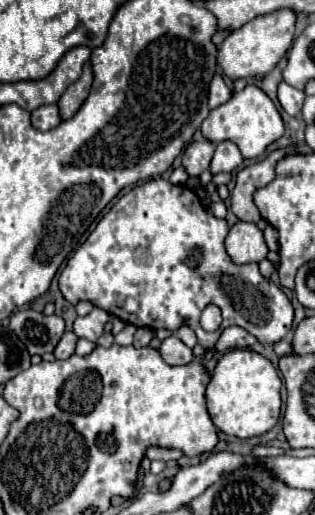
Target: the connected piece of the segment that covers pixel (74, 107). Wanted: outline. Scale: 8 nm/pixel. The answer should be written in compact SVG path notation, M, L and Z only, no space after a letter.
M90 62L84 66L82 76L68 86L68 90L62 94L60 102L58 102L58 110L62 120L68 120L70 116L74 116L78 112L78 108L82 106L82 102L88 98L90 86L92 86L92 70L90 70Z

